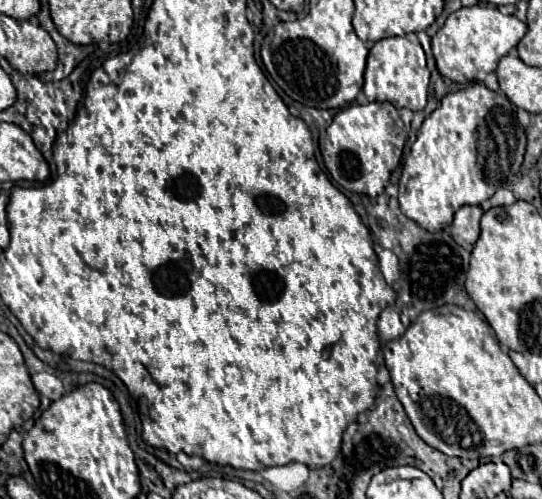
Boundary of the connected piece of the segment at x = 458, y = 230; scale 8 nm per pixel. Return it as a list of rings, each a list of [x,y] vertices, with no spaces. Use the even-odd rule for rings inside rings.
[[[464,205],[454,213],[450,233],[460,247],[472,249],[472,245],[480,235],[480,217],[482,217],[482,209],[472,205]]]

